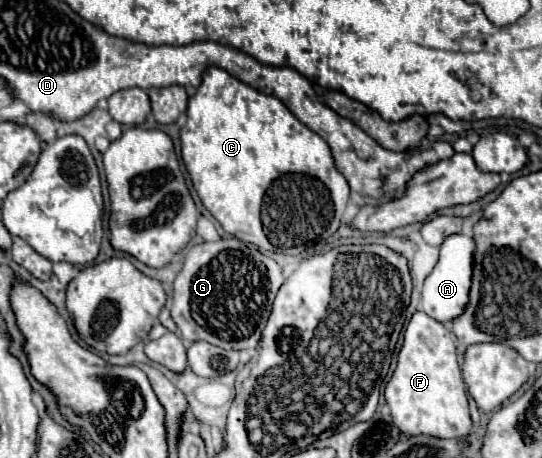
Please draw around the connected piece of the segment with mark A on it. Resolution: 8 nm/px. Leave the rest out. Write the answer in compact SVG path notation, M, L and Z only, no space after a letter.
M464 234L448 236L440 246L440 258L430 276L424 280L420 310L438 322L448 322L468 304L468 290L472 284L472 238Z

